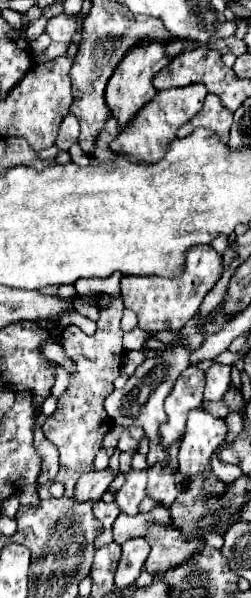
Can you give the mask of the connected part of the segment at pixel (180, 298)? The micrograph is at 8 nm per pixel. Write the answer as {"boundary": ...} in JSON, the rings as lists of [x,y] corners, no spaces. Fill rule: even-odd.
{"boundary":[[[196,245],[190,247],[184,273],[174,279],[124,275],[122,277],[124,307],[132,309],[138,315],[138,327],[148,333],[180,331],[186,325],[186,321],[198,313],[200,303],[204,301],[206,293],[216,285],[220,275],[222,275],[222,257],[210,245]]]}

